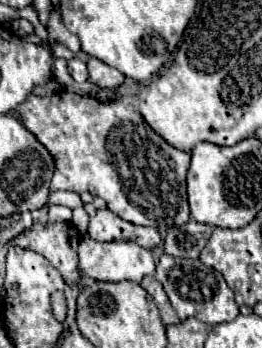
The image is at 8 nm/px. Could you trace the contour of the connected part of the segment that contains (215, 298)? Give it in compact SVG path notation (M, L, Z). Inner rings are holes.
M162 255L158 261L158 267L156 267L156 279L162 283L164 291L168 293L168 299L180 319L196 317L204 323L216 325L216 323L232 321L240 313L238 305L234 301L234 291L228 287L222 273L214 271L212 267L206 267L198 259L176 259L170 255Z

